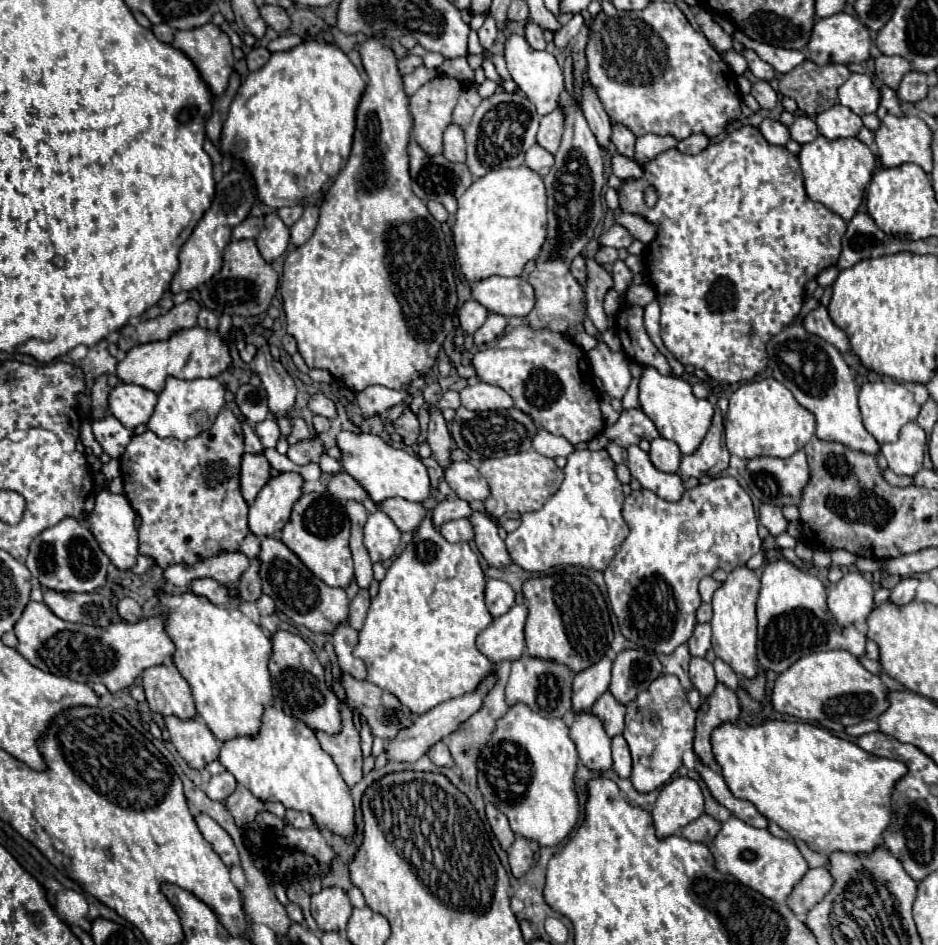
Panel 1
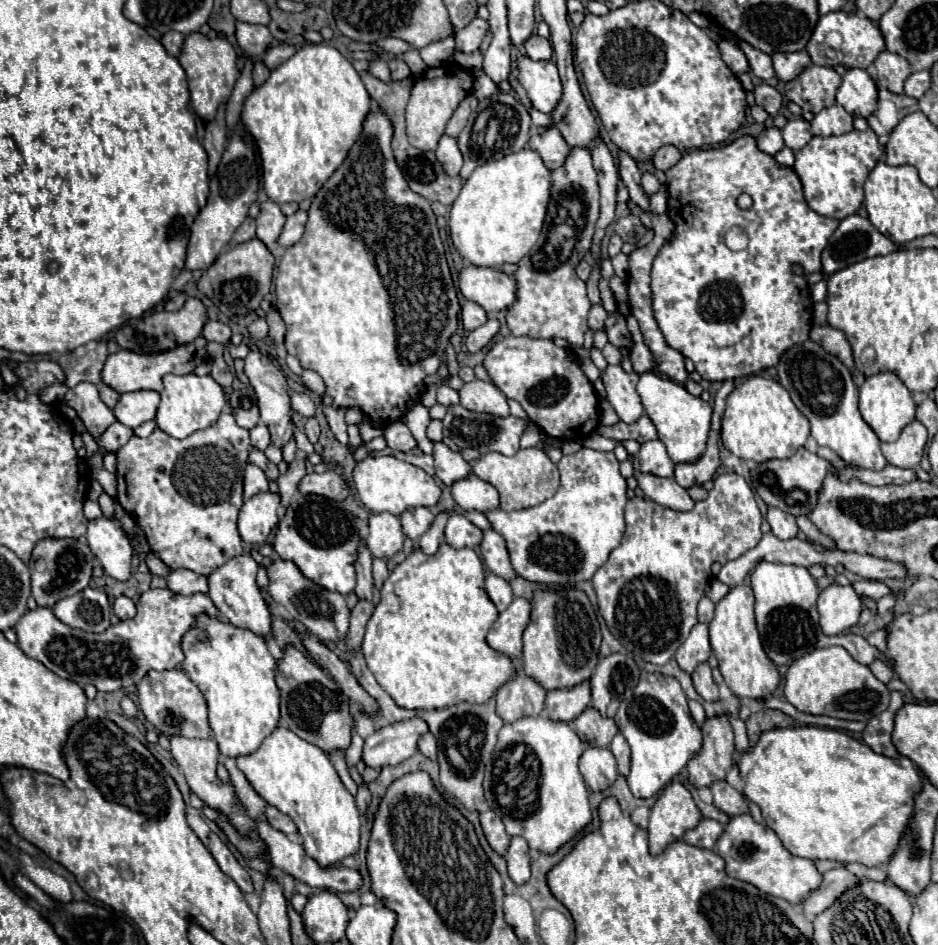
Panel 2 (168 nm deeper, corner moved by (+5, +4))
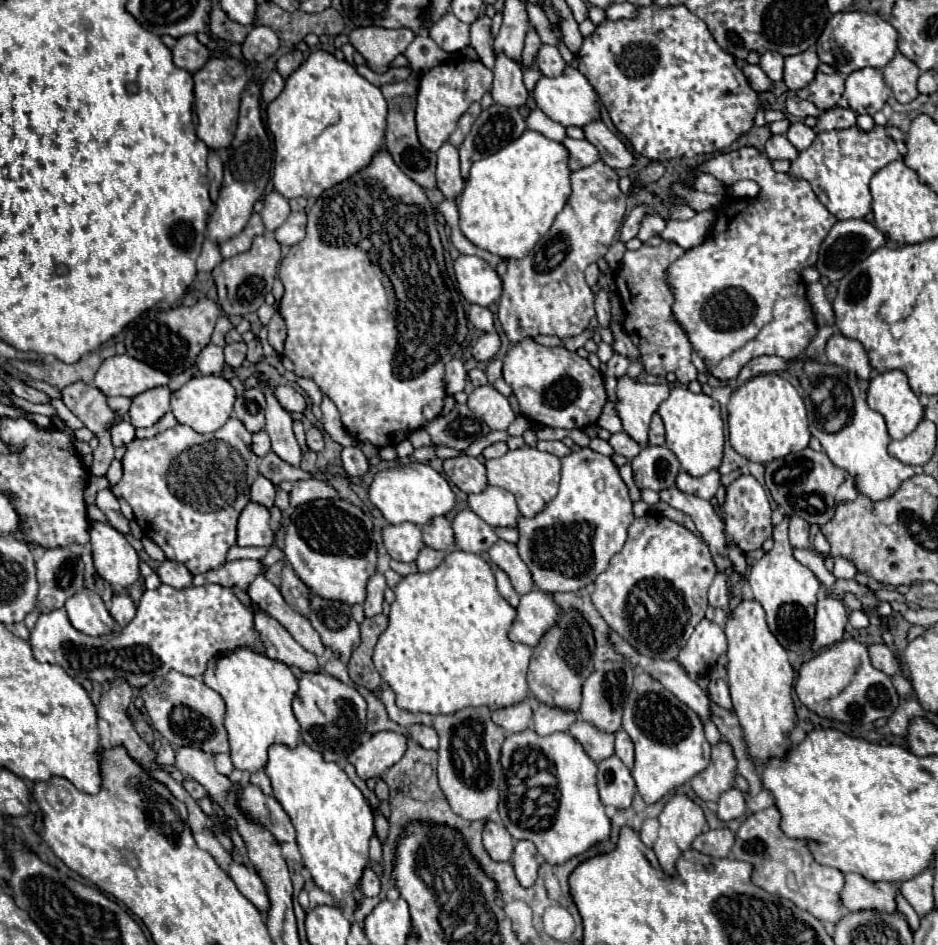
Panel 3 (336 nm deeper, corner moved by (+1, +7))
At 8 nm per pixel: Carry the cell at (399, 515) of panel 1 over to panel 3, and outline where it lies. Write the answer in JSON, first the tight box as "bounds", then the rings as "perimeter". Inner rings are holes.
{"bounds":[422,517,456,553],"perimeter":[[[436,517],[436,521],[432,521],[432,529],[422,529],[422,535],[424,535],[424,543],[436,551],[446,553],[456,547],[454,531],[446,517]]]}

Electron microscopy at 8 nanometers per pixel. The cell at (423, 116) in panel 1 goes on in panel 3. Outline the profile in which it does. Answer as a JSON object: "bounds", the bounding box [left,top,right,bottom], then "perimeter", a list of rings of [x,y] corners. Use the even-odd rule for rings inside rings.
{"bounds":[416,61,492,151],"perimeter":[[[460,61],[460,63],[442,63],[422,73],[420,89],[416,99],[416,125],[418,139],[428,151],[438,151],[442,143],[448,141],[450,133],[456,129],[458,119],[466,113],[472,103],[492,89],[492,71],[486,69],[480,61]]]}

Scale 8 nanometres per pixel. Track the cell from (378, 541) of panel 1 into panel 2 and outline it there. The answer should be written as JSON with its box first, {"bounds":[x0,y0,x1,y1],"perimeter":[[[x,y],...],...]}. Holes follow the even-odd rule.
{"bounds":[366,512,404,560],"perimeter":[[[378,512],[368,518],[368,538],[366,546],[374,558],[388,560],[392,558],[404,542],[404,534],[400,530],[400,520],[390,512]]]}

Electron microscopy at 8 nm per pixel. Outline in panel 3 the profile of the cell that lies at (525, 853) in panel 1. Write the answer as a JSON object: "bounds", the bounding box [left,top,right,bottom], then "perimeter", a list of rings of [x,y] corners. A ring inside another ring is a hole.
{"bounds":[512,841,538,887],"perimeter":[[[518,841],[512,855],[512,867],[522,887],[532,887],[538,875],[538,851],[532,841]]]}

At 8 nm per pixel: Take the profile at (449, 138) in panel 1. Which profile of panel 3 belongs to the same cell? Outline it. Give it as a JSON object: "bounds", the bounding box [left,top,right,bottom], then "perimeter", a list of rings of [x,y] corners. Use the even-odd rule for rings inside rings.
{"bounds":[438,143,464,199],"perimeter":[[[444,143],[438,149],[438,189],[444,193],[446,199],[456,199],[464,189],[464,179],[460,177],[460,159],[458,149],[450,143]]]}

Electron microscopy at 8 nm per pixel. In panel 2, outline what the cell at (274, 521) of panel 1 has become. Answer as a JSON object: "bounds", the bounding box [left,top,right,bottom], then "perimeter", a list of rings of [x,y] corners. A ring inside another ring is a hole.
{"bounds":[238,490,280,544],"perimeter":[[[270,490],[246,500],[238,516],[238,530],[242,540],[248,544],[264,544],[272,528],[276,528],[278,524],[278,506],[280,494]]]}

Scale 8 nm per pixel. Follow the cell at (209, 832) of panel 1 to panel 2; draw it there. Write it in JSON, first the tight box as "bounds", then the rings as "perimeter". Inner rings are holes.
{"bounds":[208,832,252,892],"perimeter":[[[214,832],[208,834],[208,850],[210,850],[210,854],[214,856],[214,860],[218,862],[218,866],[222,868],[222,872],[228,874],[228,876],[240,886],[242,892],[252,892],[250,874],[238,864],[238,860],[236,860],[234,854],[230,852],[230,848],[228,848]]]}

